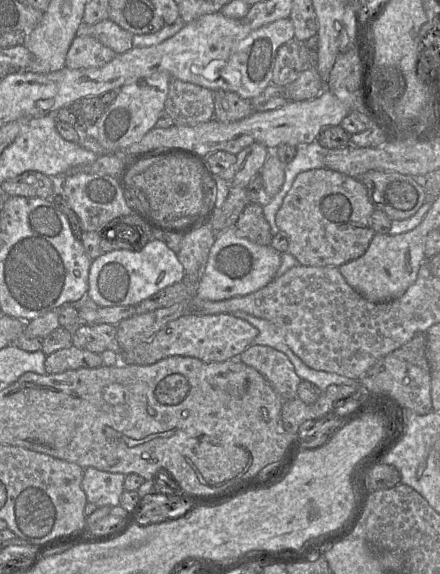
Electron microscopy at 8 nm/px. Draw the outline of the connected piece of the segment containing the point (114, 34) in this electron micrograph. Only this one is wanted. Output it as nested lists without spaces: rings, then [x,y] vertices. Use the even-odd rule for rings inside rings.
[[[107,19],[93,25],[81,24],[77,35],[95,38],[117,54],[123,54],[133,48],[133,34]]]

